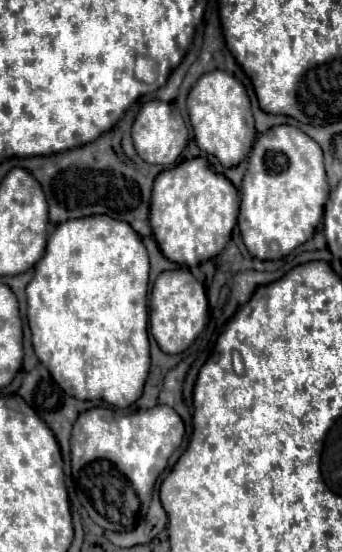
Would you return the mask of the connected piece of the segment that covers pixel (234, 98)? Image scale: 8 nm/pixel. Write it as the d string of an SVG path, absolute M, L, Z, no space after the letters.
M214 70L200 76L188 94L188 115L198 148L216 156L222 166L238 166L248 156L257 132L248 94L232 74Z

